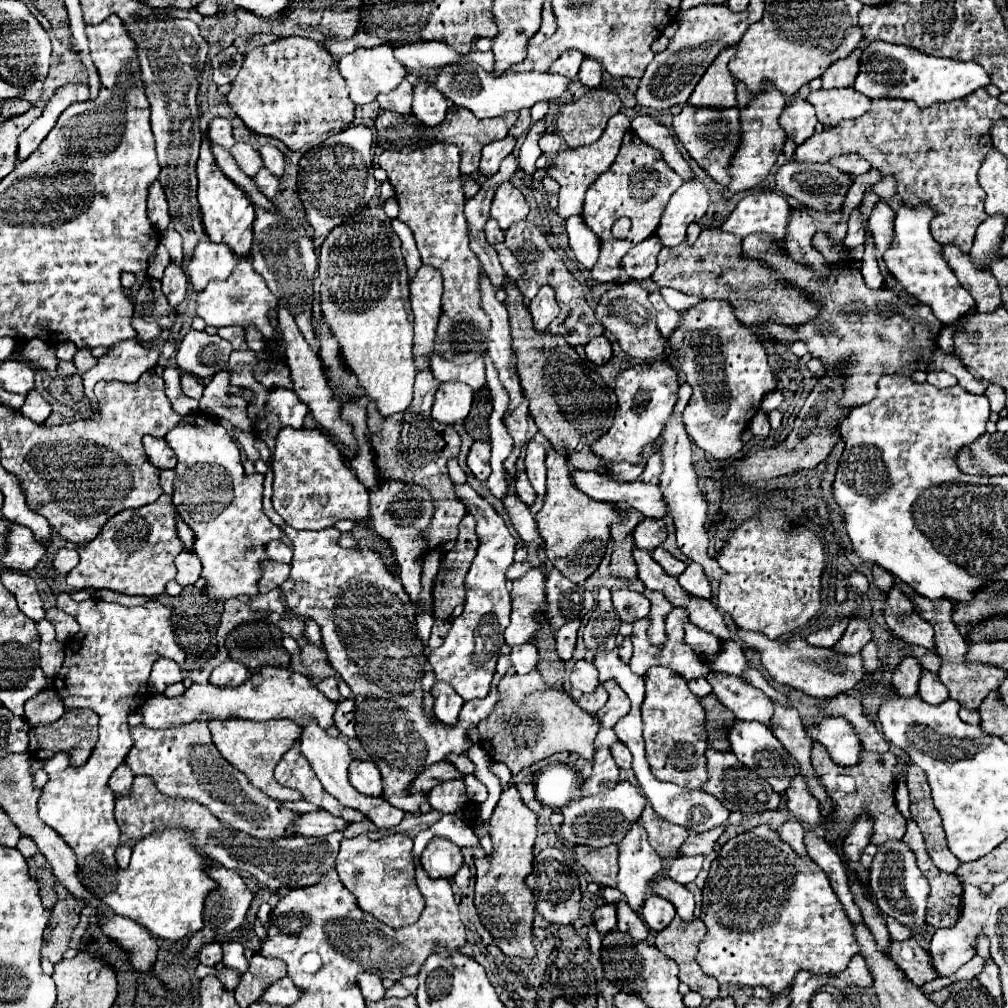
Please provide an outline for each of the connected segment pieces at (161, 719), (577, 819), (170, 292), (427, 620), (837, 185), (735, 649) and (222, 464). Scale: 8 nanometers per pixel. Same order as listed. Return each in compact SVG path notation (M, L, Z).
M266 666L258 670L250 680L240 686L214 686L214 684L192 684L182 696L166 698L166 696L152 696L142 706L144 726L148 728L166 728L174 724L188 724L200 714L208 714L210 718L246 718L246 720L278 720L290 718L296 724L304 726L310 718L316 718L320 728L328 728L334 724L336 702L328 702L324 694L316 690L310 680L298 672L288 668L272 668Z
M618 782L616 788L606 790L598 796L588 796L588 798L580 798L570 802L568 806L560 808L564 820L562 820L562 836L564 840L568 840L570 844L586 844L586 846L610 846L610 844L618 844L624 834L628 832L628 828L632 826L632 822L636 822L642 814L642 804L644 798L640 796L638 788L634 788L630 782Z
M170 264L162 278L162 292L168 298L170 306L178 306L188 290L188 278L184 274L184 266Z
M422 612L422 614L416 616L416 620L418 620L418 636L420 636L420 640L424 642L424 652L426 652L424 656L428 656L428 654L430 654L430 648L428 648L428 636L430 636L430 628L432 628L434 618L432 618L430 612Z
M786 162L778 174L776 174L776 186L782 190L786 196L792 196L800 200L804 206L820 212L838 212L844 206L846 194L850 186L854 184L854 176L838 170L836 166L824 162L824 164L814 164L814 162Z
M728 640L724 642L724 652L716 656L716 664L712 664L712 670L722 674L732 674L732 676L742 676L744 666L746 666L746 656L742 648L734 640Z
M200 412L200 426L190 424L190 416L182 420L180 426L166 434L166 442L178 456L176 466L176 480L174 480L174 506L180 518L192 528L194 532L194 552L202 560L202 578L206 578L204 594L212 602L230 600L236 596L256 596L258 594L258 580L262 576L262 562L270 560L266 554L266 544L270 540L280 540L282 530L274 526L262 510L262 482L264 476L254 472L246 474L240 458L240 448L234 438L226 432L218 418Z

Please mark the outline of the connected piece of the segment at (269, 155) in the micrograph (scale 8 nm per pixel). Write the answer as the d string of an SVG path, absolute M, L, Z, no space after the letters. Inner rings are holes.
M266 144L262 150L260 150L260 156L262 156L262 162L264 166L274 174L274 176L282 176L284 174L284 156L278 148Z

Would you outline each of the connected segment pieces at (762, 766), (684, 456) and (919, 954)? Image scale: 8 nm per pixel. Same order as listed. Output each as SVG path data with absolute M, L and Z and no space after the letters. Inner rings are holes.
M736 722L734 728L728 734L730 738L730 746L732 752L736 754L738 760L742 760L742 764L746 764L748 768L752 768L754 772L758 772L764 780L768 780L768 784L772 786L774 792L778 794L786 794L786 790L790 788L792 778L798 774L796 772L796 764L792 760L792 756L782 748L780 740L772 734L770 728L764 728L764 724L756 724L756 722Z
M672 414L664 428L662 428L662 474L660 474L660 488L662 488L662 496L668 502L670 508L670 516L674 518L674 526L676 526L676 540L678 540L678 548L682 550L684 556L688 556L692 562L698 562L706 576L710 580L720 580L720 576L724 574L724 570L720 568L720 564L708 556L708 536L704 530L704 520L706 520L706 500L700 494L698 488L698 478L692 466L692 450L690 450L690 436L686 434L684 428L684 420L682 416Z
M910 938L908 942L900 942L900 944L890 942L888 956L900 966L906 978L912 980L916 986L922 986L938 978L938 972L932 966L930 952L926 952L916 938Z

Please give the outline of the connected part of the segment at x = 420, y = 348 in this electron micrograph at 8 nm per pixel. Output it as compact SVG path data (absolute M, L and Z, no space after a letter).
M420 266L416 272L416 280L410 282L410 302L414 312L414 360L418 370L426 370L430 366L430 358L434 354L434 338L438 318L442 314L440 298L442 298L442 276L434 266Z

